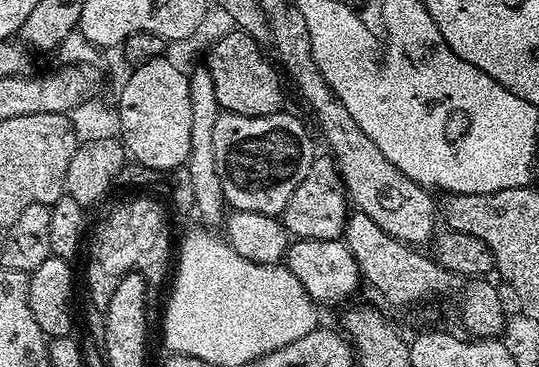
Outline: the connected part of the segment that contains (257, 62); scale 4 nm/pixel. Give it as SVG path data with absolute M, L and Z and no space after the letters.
M231 30L212 48L212 54L206 61L208 73L214 78L214 92L218 94L218 102L225 112L242 114L243 116L269 116L281 111L284 104L284 88L280 85L281 73L277 65L264 57L265 49L255 40L247 36L245 32Z

